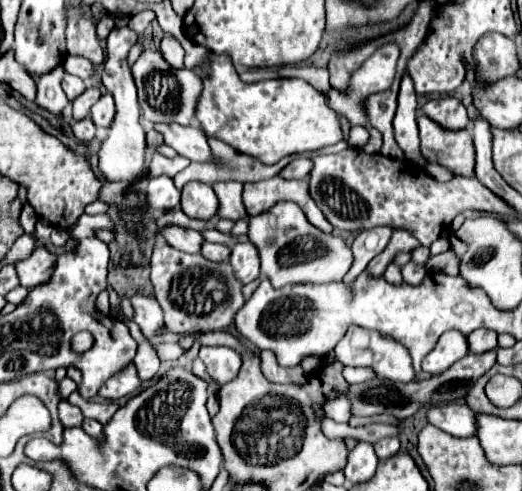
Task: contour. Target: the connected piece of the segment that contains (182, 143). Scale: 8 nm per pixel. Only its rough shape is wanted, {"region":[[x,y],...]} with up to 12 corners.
{"region":[[155,123],[169,147],[191,161],[209,161],[199,127]]}

